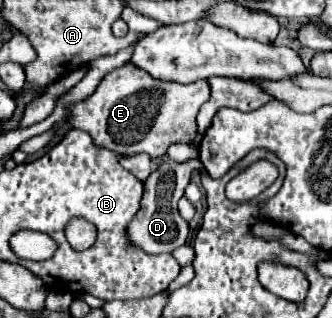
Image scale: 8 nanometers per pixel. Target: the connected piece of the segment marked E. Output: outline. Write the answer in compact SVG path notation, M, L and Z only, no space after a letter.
M127 63L105 75L89 99L69 105L67 123L87 131L97 145L109 147L115 155L135 155L145 151L149 157L157 159L165 155L173 143L197 147L193 143L199 135L195 117L207 99L209 81L205 79L187 85L153 79L139 67L133 67L133 63Z

